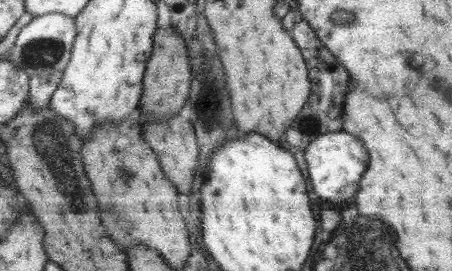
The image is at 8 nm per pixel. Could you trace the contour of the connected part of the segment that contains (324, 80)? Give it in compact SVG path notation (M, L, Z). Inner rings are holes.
M297 19L291 30L293 40L299 47L301 54L308 68L308 76L311 82L311 94L307 97L307 104L301 108L301 112L293 119L293 123L285 130L285 138L289 144L305 149L311 141L319 135L333 131L340 131L343 128L343 109L345 102L345 90L347 86L347 70L339 64L339 60L323 46L323 42L317 38L307 21Z

